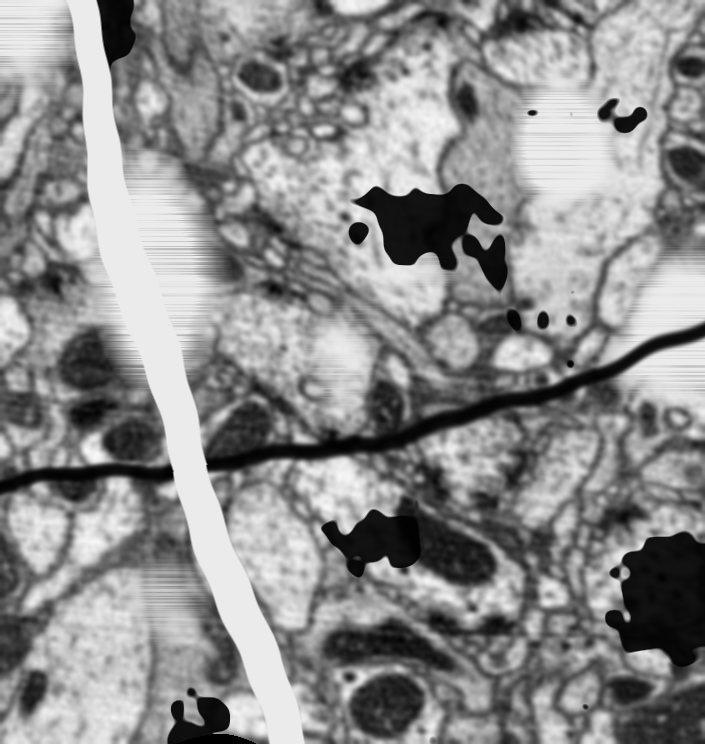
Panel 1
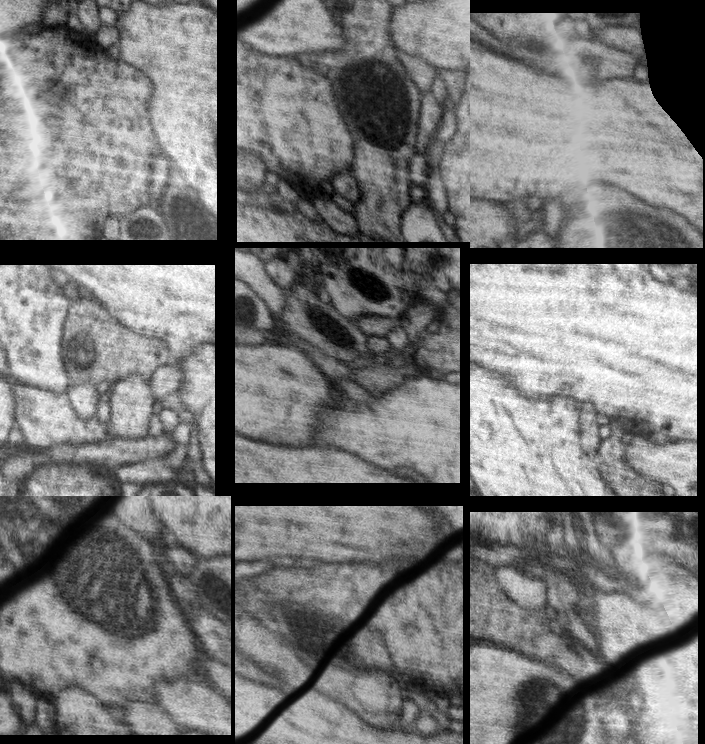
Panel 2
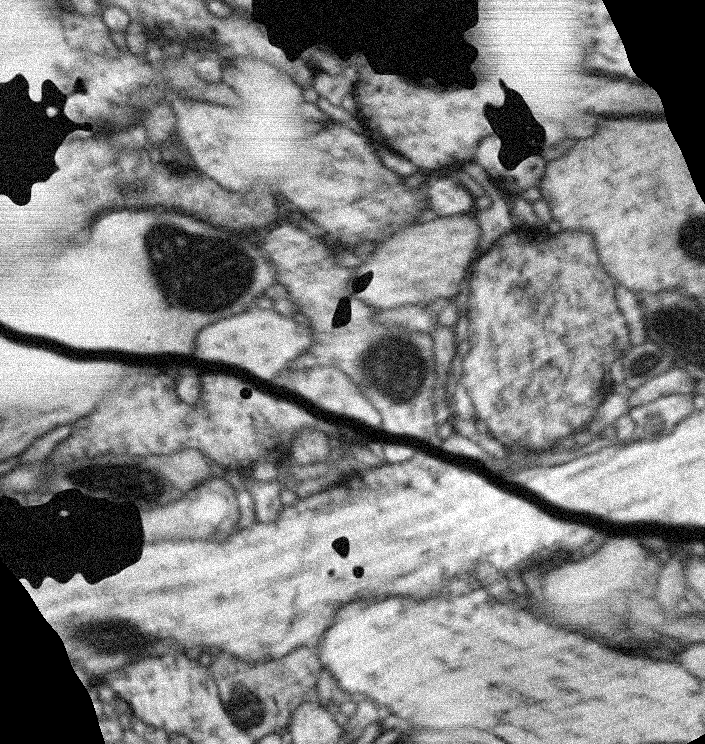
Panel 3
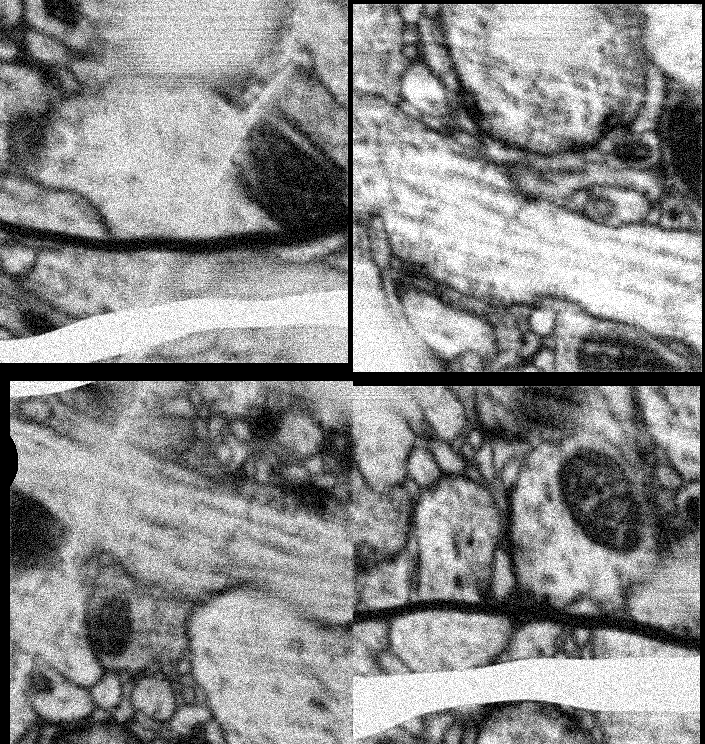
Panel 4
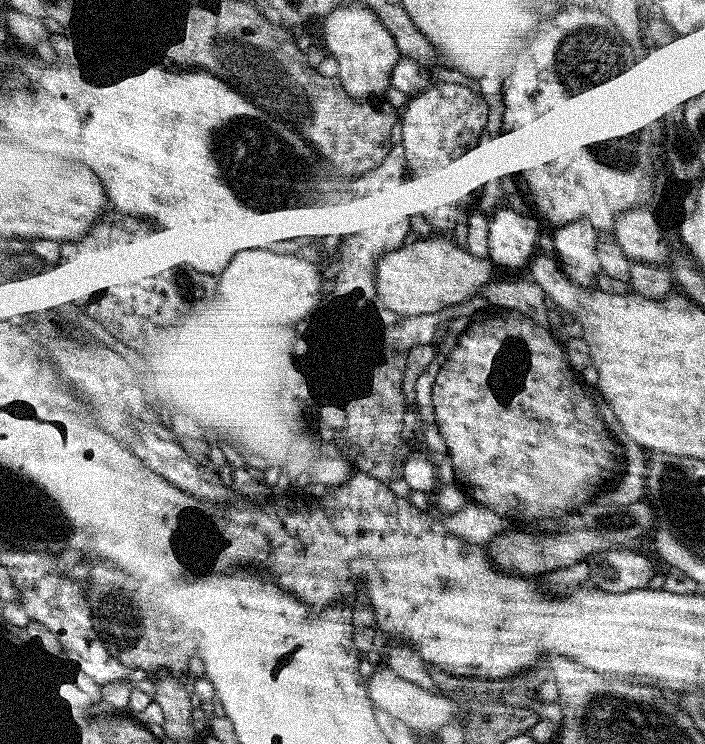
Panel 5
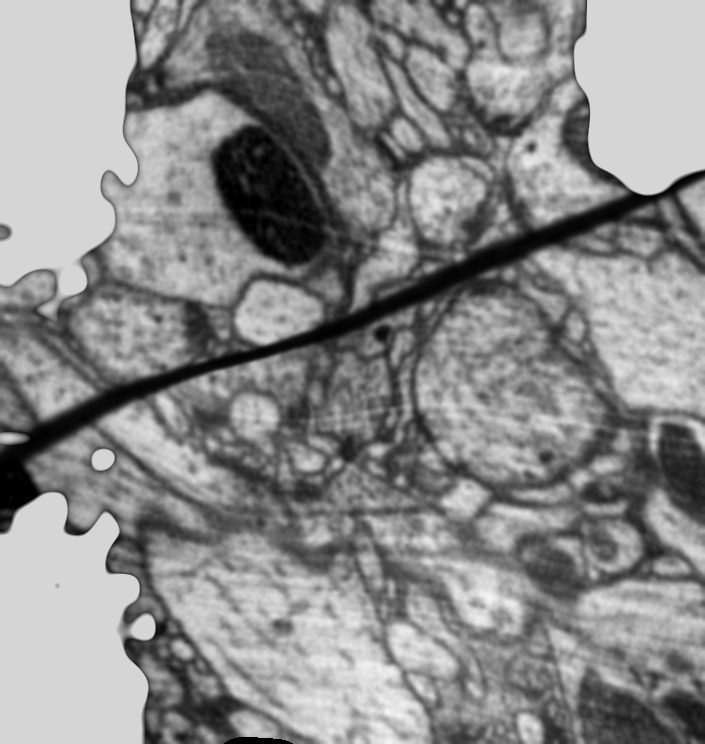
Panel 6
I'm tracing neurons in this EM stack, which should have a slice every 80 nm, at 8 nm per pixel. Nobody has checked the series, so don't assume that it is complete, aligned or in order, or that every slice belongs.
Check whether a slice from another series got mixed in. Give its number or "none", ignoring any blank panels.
1

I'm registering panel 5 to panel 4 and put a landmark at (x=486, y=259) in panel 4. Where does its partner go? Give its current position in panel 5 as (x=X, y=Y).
(x=483, y=643)

